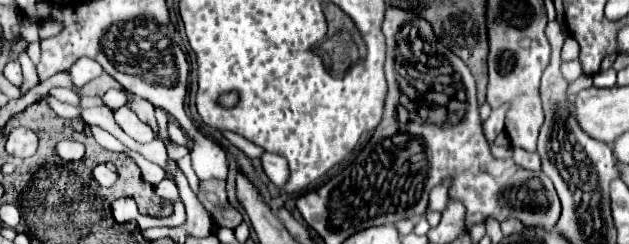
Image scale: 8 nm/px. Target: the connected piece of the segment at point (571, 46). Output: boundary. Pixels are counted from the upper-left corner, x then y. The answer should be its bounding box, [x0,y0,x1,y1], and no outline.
[562,36,580,62]

